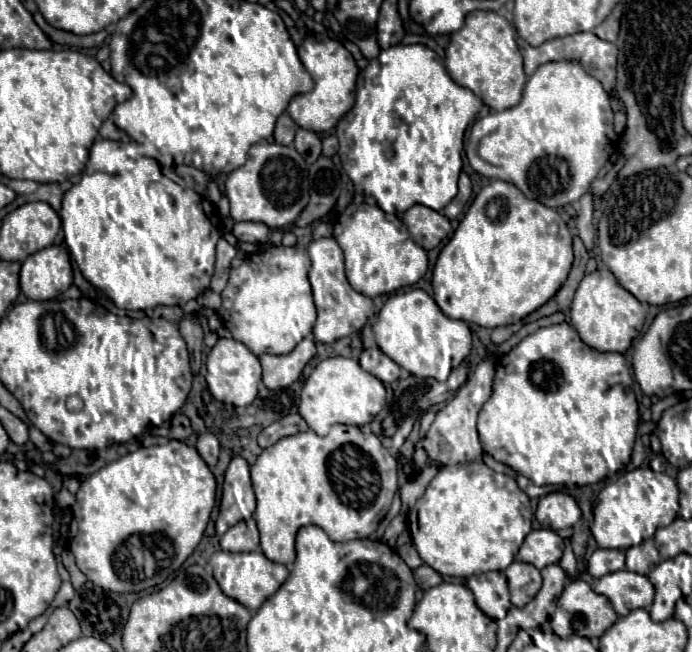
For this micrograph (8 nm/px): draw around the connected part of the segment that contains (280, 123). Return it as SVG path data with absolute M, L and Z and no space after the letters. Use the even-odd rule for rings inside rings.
M283 112L283 114L277 118L277 124L275 124L275 134L273 134L273 136L275 136L275 142L285 144L285 146L293 144L295 130L297 130L295 122L289 118L287 112Z

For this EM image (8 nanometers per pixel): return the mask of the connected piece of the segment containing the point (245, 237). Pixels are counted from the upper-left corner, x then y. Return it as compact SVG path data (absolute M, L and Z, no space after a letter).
M237 222L233 234L239 242L267 242L271 228L261 222Z

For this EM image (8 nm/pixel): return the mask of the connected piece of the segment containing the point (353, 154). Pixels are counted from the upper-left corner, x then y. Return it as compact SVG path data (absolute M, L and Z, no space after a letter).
M399 44L381 54L359 72L355 106L339 120L337 140L339 158L357 188L361 182L363 194L369 196L383 212L403 214L415 204L433 210L443 210L457 194L457 178L462 172L463 134L475 120L483 102L471 90L455 84L447 74L443 60L427 46Z

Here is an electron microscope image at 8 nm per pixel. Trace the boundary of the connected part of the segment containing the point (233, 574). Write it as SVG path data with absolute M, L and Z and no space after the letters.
M215 552L209 560L211 568L213 568L213 576L217 580L217 584L221 586L223 594L227 594L229 598L237 600L239 604L243 604L249 612L259 610L259 606L271 596L275 594L275 590L279 590L279 586L285 582L287 578L287 568L283 564L271 562L269 558L263 556L263 552L243 552L243 554L233 554L233 552Z

